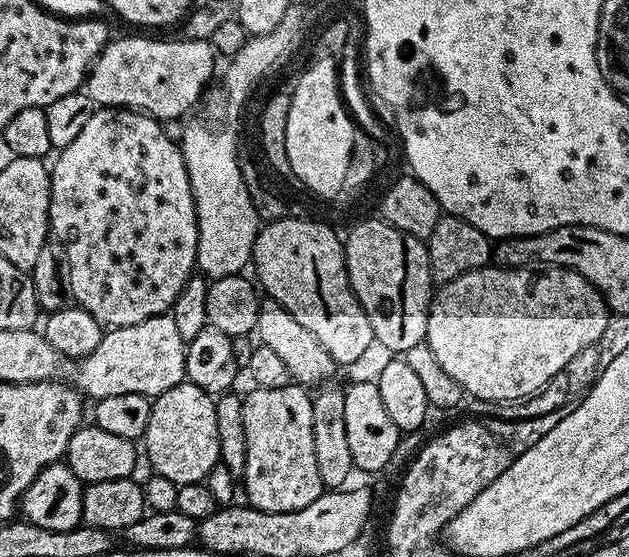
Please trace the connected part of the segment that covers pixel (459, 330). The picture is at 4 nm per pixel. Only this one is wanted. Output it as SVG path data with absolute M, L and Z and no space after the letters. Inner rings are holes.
M493 264L483 266L480 270L473 270L456 280L445 283L442 290L433 295L430 304L430 315L428 316L428 328L426 329L426 342L432 348L436 360L444 367L444 372L456 380L456 384L462 386L467 395L478 398L479 403L483 402L507 402L517 398L528 398L530 395L542 390L546 384L557 373L565 371L566 365L578 352L589 346L597 346L598 341L604 333L605 326L609 323L611 311L608 309L606 301L602 298L602 293L593 286L584 276L580 276L574 270L563 270L561 268L527 268L524 270L504 270L500 266Z

